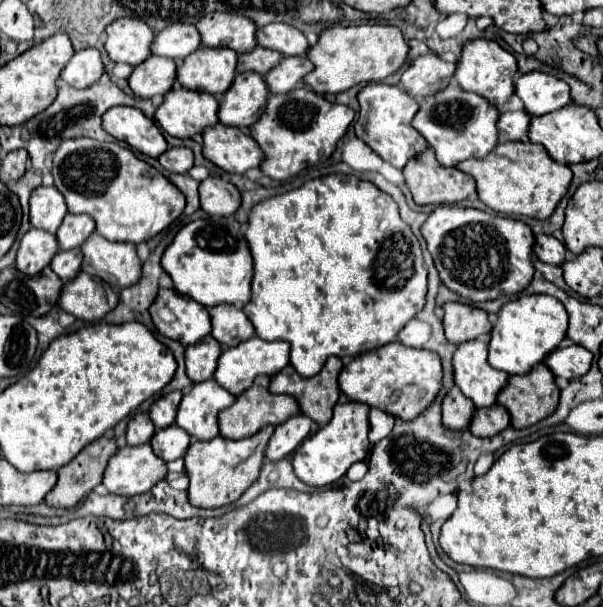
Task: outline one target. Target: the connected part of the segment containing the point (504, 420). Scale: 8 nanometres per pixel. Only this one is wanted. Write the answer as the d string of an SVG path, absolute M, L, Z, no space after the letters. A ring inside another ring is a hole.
M492 405L486 409L476 409L470 423L470 433L476 437L492 437L504 431L506 427L510 427L508 411L500 405Z

